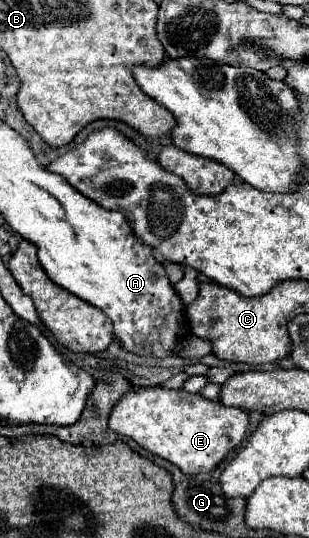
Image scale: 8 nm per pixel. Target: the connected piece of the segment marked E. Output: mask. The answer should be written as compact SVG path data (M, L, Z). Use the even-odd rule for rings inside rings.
M162 387L132 389L118 401L110 413L110 429L134 439L146 451L174 463L186 475L212 471L246 439L250 417L240 407L224 407L218 401L202 399L200 395L182 389L168 391Z

